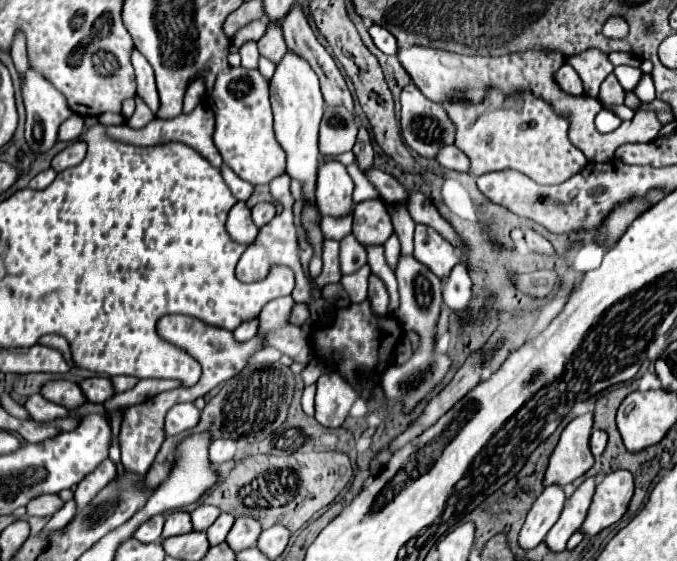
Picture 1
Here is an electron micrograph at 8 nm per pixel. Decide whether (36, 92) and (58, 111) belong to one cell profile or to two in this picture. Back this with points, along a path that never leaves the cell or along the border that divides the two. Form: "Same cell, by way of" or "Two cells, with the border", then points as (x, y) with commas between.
Same cell, by way of (58, 106)

